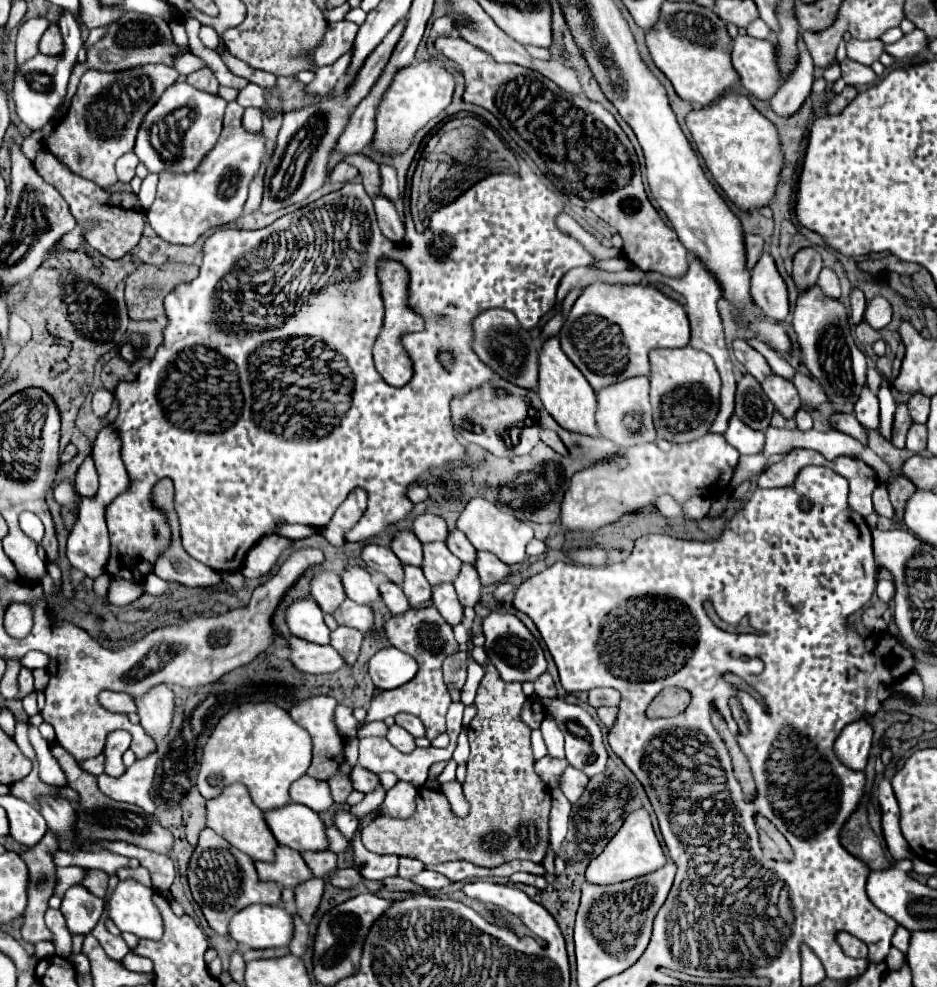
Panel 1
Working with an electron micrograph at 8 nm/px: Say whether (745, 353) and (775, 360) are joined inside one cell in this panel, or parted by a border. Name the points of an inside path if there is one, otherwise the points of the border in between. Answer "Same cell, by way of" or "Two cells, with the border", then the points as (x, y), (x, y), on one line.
Two cells, with the border (747, 341), (766, 357), (775, 375)

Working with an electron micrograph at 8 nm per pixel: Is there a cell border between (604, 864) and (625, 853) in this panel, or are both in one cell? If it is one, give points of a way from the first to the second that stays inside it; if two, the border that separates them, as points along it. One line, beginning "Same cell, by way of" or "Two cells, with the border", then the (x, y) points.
Same cell, by way of (614, 863)

